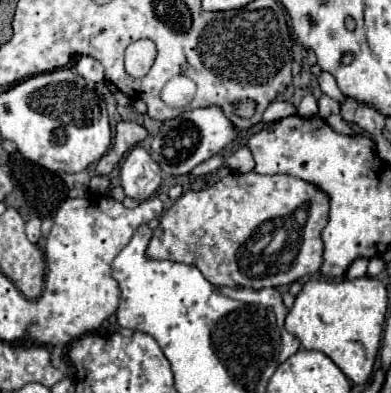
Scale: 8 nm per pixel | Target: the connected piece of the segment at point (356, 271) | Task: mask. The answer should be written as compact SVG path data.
M355 259L347 271L347 279L357 279L357 277L363 277L367 273L367 263L369 259Z

